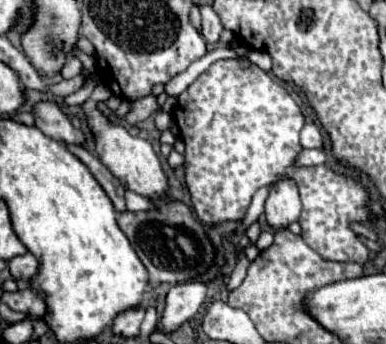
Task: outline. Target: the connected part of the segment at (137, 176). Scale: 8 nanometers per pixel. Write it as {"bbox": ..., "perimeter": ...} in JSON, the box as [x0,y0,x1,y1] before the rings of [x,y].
{"bbox":[83,84,169,200],"perimeter":[[[99,84],[93,90],[91,98],[83,104],[83,110],[89,116],[89,124],[91,124],[93,134],[95,134],[95,144],[97,144],[97,156],[99,156],[99,160],[109,168],[109,172],[113,176],[117,176],[121,180],[121,184],[127,190],[131,190],[131,192],[135,192],[135,194],[139,194],[143,198],[149,198],[149,200],[153,200],[153,198],[165,198],[167,190],[169,190],[169,182],[167,182],[167,176],[163,172],[161,162],[159,162],[153,146],[147,140],[139,138],[139,136],[131,136],[125,126],[121,126],[119,122],[109,120],[107,116],[103,116],[97,110],[97,104],[105,102],[107,98],[109,98],[109,88],[105,88],[103,84]]]}

